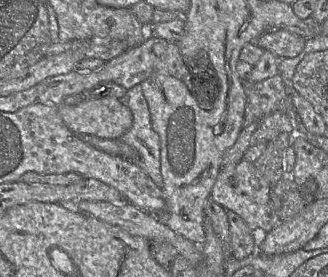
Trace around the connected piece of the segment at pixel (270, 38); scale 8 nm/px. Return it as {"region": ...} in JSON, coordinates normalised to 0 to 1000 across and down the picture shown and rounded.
{"region":[[[829,108],[796,126],[777,155],[829,188],[848,213],[893,209],[927,177],[933,141],[875,108]]]}

